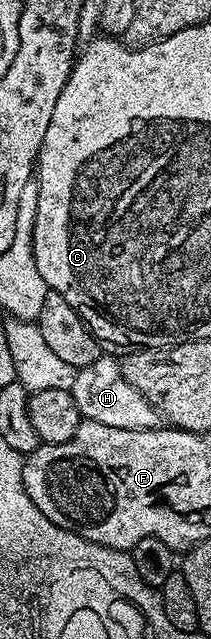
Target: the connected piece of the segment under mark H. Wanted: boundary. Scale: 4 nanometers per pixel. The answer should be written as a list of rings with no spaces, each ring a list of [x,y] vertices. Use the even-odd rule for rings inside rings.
[[[103,355],[74,374],[73,386],[69,389],[77,409],[87,421],[105,426],[120,427],[121,430],[154,429],[161,424],[158,412],[131,384],[124,379],[119,362]]]

